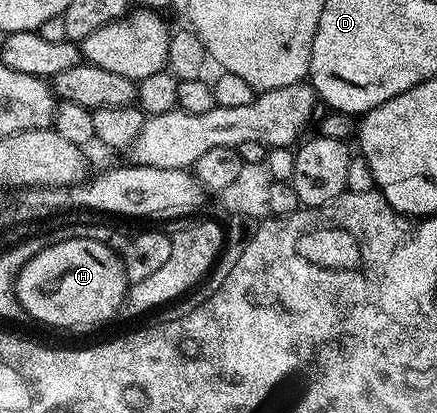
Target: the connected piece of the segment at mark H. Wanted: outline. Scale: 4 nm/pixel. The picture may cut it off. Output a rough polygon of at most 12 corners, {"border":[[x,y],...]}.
{"border":[[59,241],[24,264],[24,313],[103,324],[127,299],[110,243]]}

